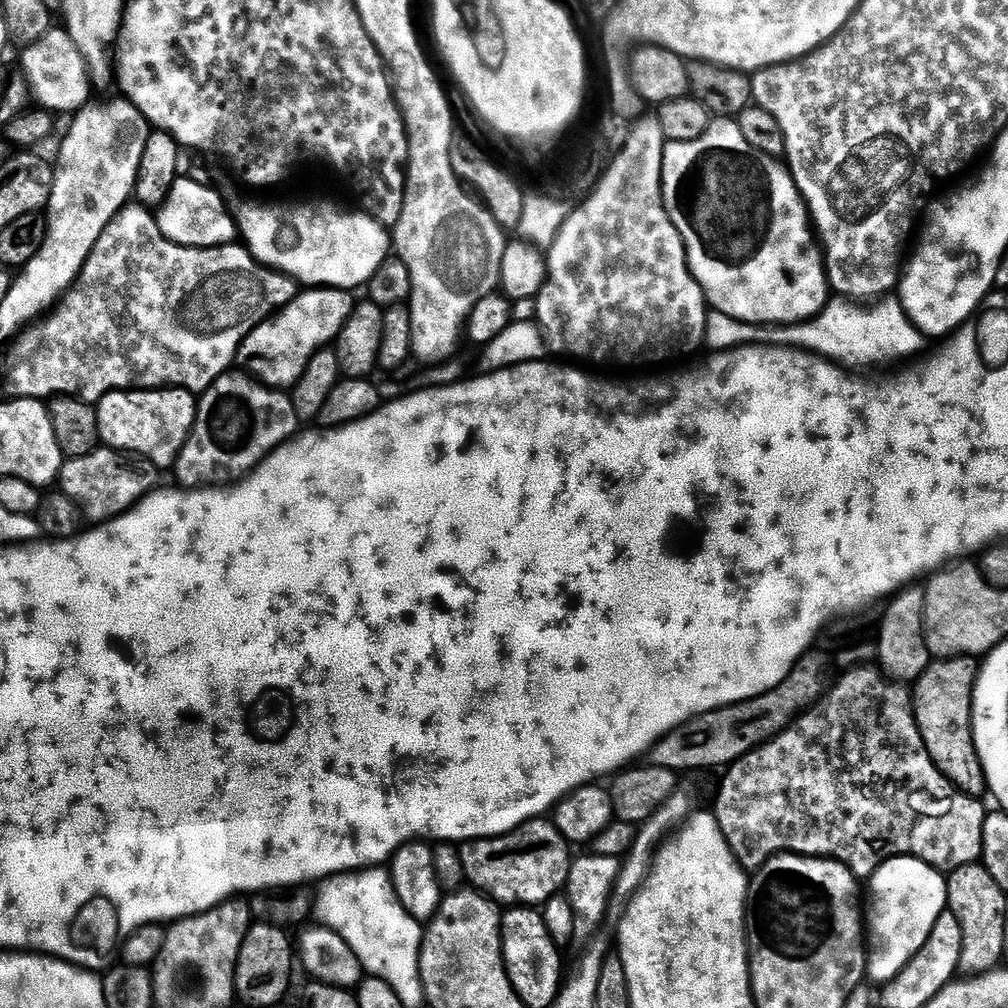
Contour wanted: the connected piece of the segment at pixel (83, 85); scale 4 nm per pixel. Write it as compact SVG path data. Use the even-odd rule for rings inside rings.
M53 27L51 32L44 35L36 44L27 45L23 49L24 57L20 64L22 75L27 81L31 95L37 100L41 109L49 113L69 112L75 114L89 103L88 88L90 77L88 63L82 58L74 38L63 27Z

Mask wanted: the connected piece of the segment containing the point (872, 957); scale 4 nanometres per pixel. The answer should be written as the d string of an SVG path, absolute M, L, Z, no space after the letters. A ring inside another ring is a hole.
M895 856L886 863L880 864L878 870L870 878L872 884L872 916L870 912L870 932L876 935L876 945L871 945L868 956L866 976L869 981L887 986L896 979L905 966L926 946L938 918L949 907L948 881L945 873L939 868L932 868L926 862L916 860L912 856Z

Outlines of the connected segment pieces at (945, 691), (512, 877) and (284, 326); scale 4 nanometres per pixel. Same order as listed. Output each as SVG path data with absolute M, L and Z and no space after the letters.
M951 656L949 660L936 658L911 689L912 710L930 758L951 784L967 796L977 798L986 792L984 767L972 733L972 696L976 692L976 677L980 670L975 656Z
M548 818L528 820L505 836L463 841L459 850L465 881L500 906L542 906L567 885L574 859L568 841Z
M319 286L313 288L313 292L301 291L285 308L263 320L244 339L236 351L239 371L251 376L265 388L288 390L299 382L316 351L329 347L339 337L354 307L351 291Z

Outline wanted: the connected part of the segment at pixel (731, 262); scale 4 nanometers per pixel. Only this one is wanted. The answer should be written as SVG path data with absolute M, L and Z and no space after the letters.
M717 119L712 127L708 129L708 133L694 142L674 140L665 143L660 189L664 195L664 208L670 214L678 234L682 234L684 239L684 249L688 251L688 268L692 271L692 276L697 283L702 286L705 300L715 311L753 326L759 326L759 324L791 326L793 324L803 324L805 320L811 320L828 303L830 285L828 273L824 267L824 258L821 249L814 243L814 228L810 223L808 205L805 204L803 196L797 190L796 183L792 180L792 173L777 157L767 156L758 150L754 150L754 146L750 146L750 142L746 142L746 134L742 134L740 125L735 119Z

